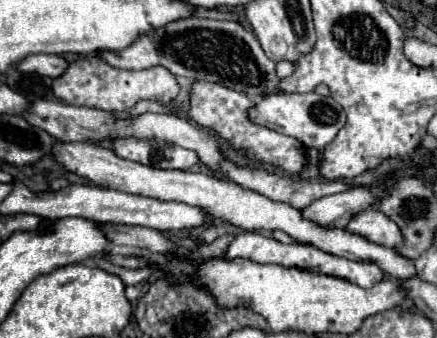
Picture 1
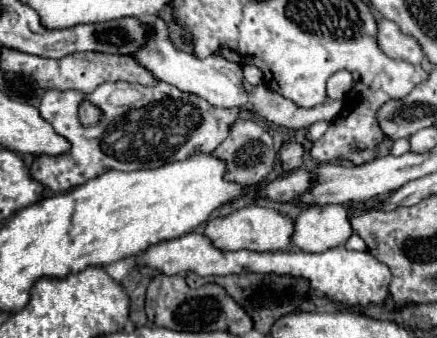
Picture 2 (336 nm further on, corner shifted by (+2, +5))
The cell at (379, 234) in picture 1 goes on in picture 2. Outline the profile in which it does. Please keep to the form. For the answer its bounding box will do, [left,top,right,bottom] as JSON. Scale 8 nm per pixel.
[291,205,353,253]

